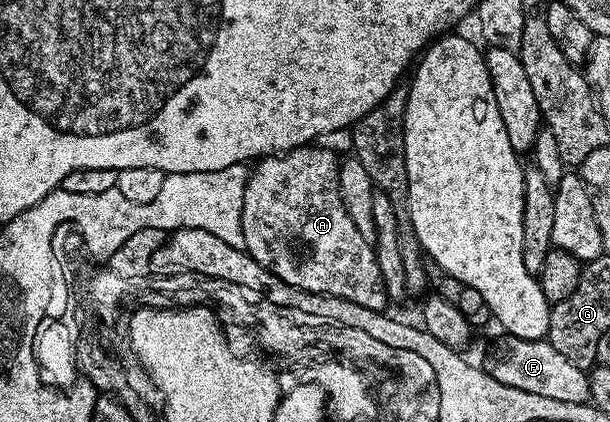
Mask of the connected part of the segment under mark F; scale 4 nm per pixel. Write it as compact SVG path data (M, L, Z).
M504 334L489 349L490 354L481 363L482 370L500 384L517 391L535 393L541 399L564 401L573 406L590 402L588 372L571 364L547 339L525 339Z

